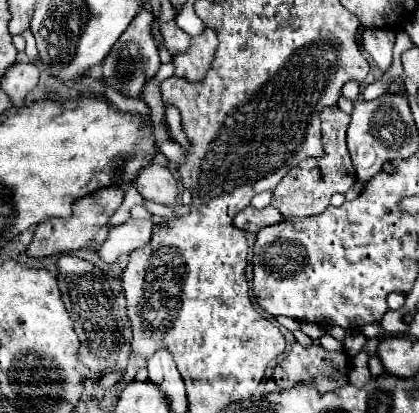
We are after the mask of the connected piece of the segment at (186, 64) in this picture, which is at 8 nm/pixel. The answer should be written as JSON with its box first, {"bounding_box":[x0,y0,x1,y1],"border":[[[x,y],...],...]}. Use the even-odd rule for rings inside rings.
{"bounding_box":[172,29,218,81],"border":[[[204,29],[204,33],[198,37],[192,37],[192,41],[194,43],[190,45],[190,49],[186,53],[174,57],[174,61],[172,61],[176,67],[174,75],[184,77],[188,81],[200,81],[206,75],[206,71],[214,59],[218,39],[212,29]]]}

